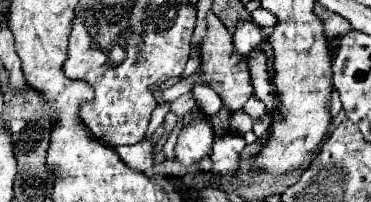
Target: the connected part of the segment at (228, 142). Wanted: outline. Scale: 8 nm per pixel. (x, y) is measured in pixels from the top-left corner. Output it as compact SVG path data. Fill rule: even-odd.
M226 133L222 137L214 137L214 151L212 151L212 173L216 175L226 175L232 177L236 175L238 161L240 161L240 151L244 149L244 137Z

